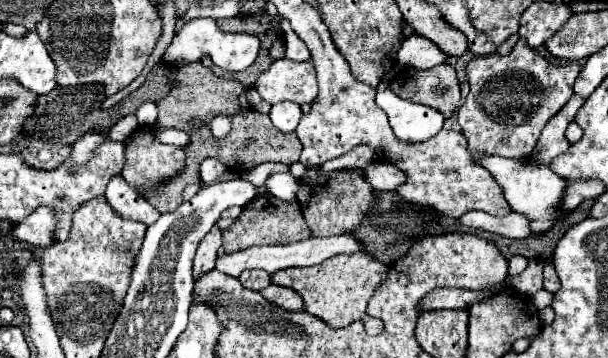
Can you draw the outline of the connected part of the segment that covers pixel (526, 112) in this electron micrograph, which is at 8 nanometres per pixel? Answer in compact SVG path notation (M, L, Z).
M520 40L508 56L490 54L474 58L468 62L466 70L470 94L458 110L458 124L468 138L468 150L472 154L524 158L534 150L548 120L570 100L580 66L550 64Z

